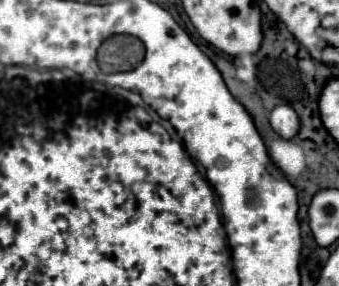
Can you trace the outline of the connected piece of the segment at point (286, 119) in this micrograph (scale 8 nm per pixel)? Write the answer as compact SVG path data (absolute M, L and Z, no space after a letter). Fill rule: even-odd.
M277 105L269 115L269 123L273 131L283 139L291 139L299 131L299 117L289 105Z

